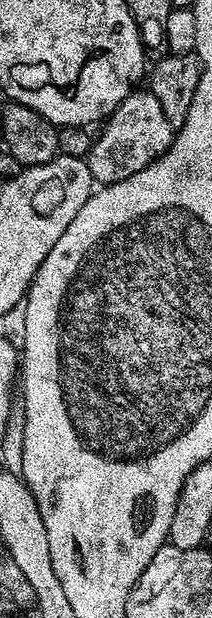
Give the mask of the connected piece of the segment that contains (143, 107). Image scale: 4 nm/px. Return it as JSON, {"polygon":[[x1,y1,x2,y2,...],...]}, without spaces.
{"polygon":[[145,87,129,93,127,99,123,99,123,103,119,103,119,107,115,107,115,111,105,118,100,129,101,134,98,132,93,138,87,160,94,182,101,187,119,179,127,179,127,175,135,175,135,171,143,171,143,167,147,167,168,151,175,136,171,123,167,123,167,115,163,115,163,107,159,107,159,99,155,99,155,95]]}

